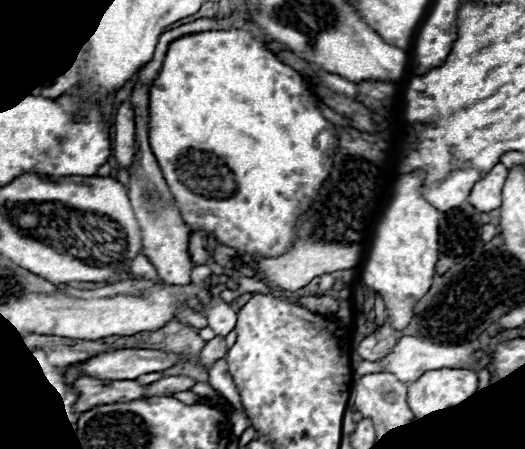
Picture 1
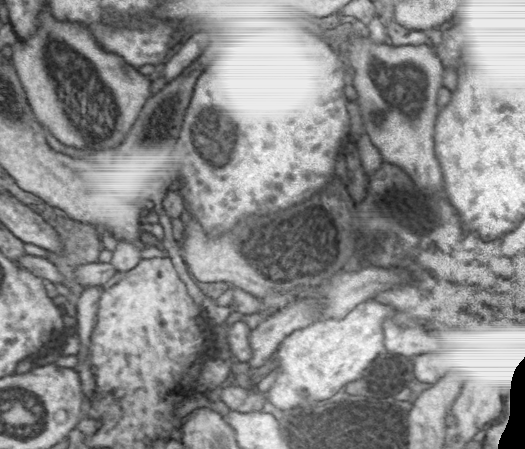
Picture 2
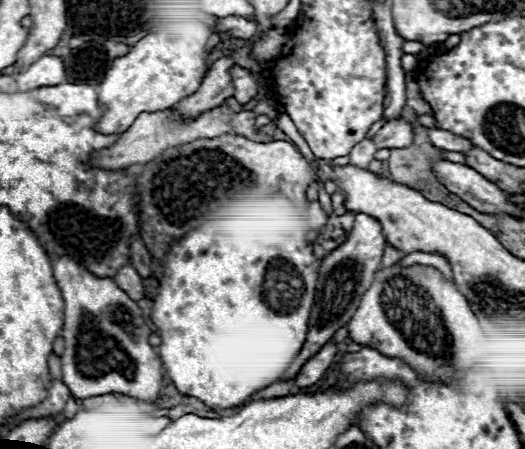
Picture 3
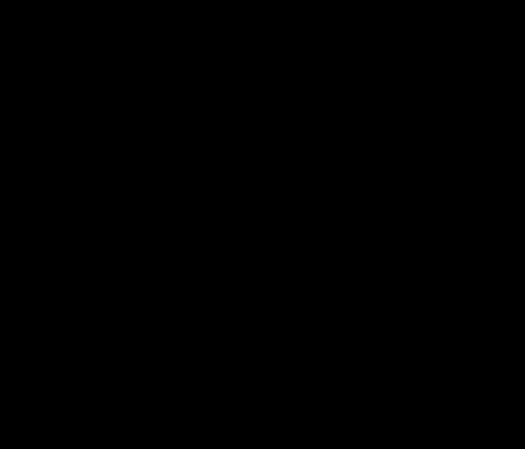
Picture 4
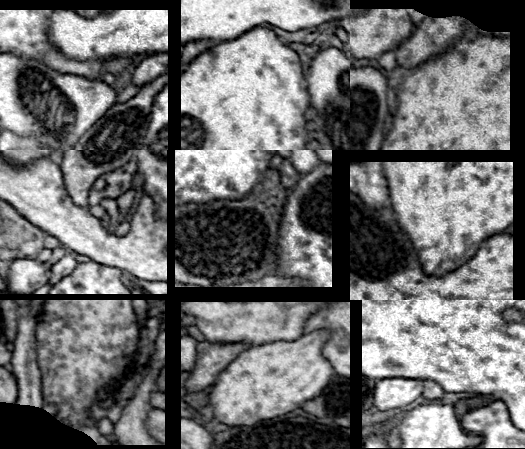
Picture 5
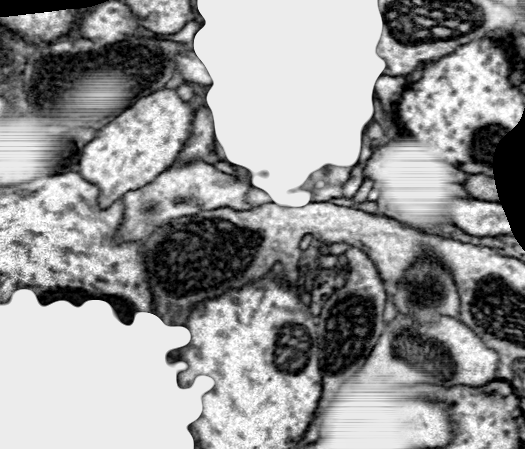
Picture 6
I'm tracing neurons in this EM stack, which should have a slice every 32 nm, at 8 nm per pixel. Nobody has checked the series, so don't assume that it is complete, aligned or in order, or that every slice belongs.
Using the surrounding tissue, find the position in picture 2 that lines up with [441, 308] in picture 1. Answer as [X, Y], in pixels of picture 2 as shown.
[320, 420]

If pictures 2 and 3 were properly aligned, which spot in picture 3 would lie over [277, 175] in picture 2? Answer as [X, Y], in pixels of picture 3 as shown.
[216, 252]

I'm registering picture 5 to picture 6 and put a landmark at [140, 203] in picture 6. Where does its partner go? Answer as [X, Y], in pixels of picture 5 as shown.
[283, 324]

